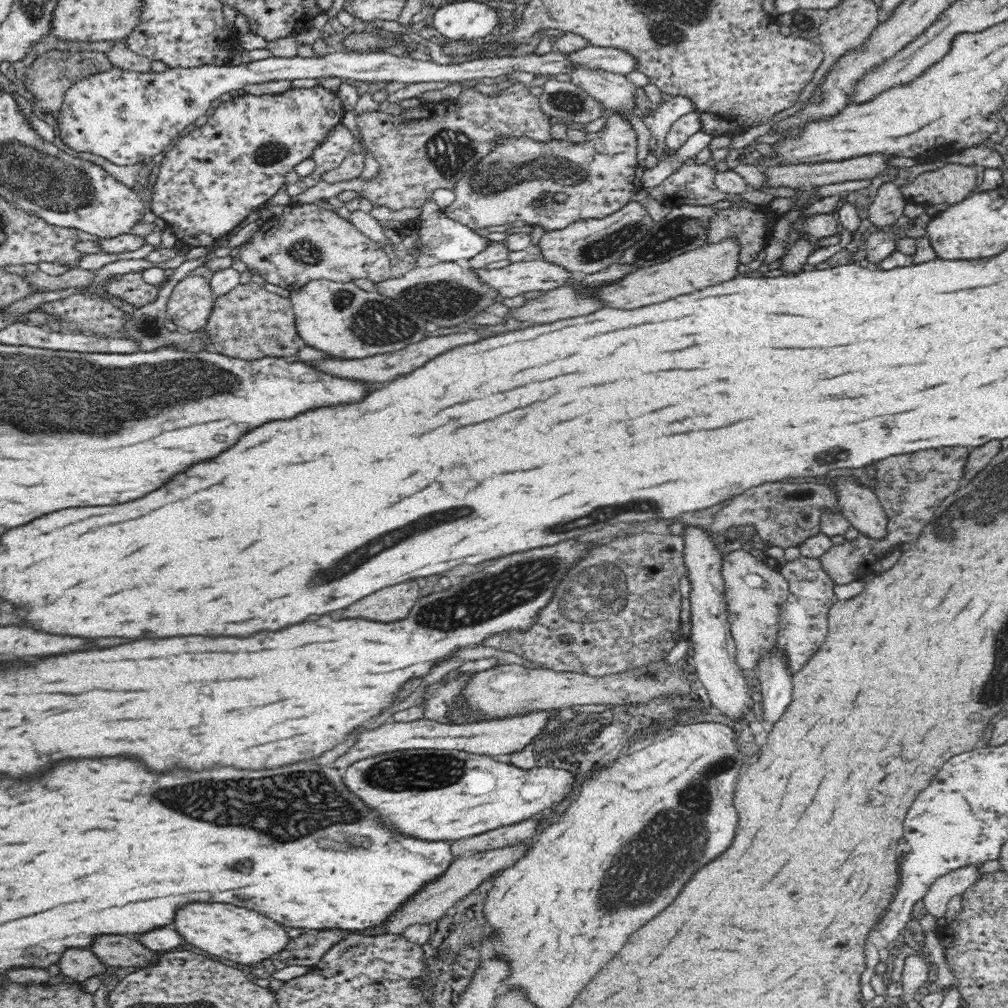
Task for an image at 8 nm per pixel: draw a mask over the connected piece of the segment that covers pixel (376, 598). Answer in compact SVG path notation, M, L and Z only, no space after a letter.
M416 580L394 584L354 602L350 608L342 610L342 618L368 618L382 622L400 620L402 616L408 616L418 596L420 594Z

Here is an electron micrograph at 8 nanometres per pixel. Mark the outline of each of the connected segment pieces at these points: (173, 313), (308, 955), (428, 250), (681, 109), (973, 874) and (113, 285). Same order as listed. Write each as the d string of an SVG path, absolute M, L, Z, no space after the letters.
M189 275L178 282L167 300L168 323L185 331L205 328L214 303L215 297L206 280Z
M340 928L306 931L299 936L290 937L284 948L277 952L275 959L286 966L300 965L312 968L332 946L352 933Z
M434 199L422 208L418 223L419 231L414 247L407 250L407 254L411 254L411 258L416 261L420 256L430 256L444 262L458 261L466 264L490 242L483 236L475 234L471 228L464 226L461 222L448 218L444 211L438 208Z
M674 95L661 105L654 107L650 117L642 119L645 125L651 130L652 136L656 137L659 146L665 144L665 134L679 118L696 110L692 99L684 95Z
M964 865L943 874L929 887L924 896L925 908L930 912L932 921L943 919L948 900L954 895L964 894L979 878L980 871L977 865Z
M128 272L128 274L116 274L104 284L106 296L130 304L132 308L142 308L159 297L160 286L146 283L142 279L143 272Z

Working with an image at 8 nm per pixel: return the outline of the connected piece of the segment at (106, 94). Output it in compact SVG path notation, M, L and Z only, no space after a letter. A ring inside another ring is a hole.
M590 45L574 53L552 51L543 55L526 55L517 58L484 58L452 64L437 64L421 53L401 57L387 51L351 53L332 50L323 58L266 58L238 66L204 65L194 68L169 68L158 71L127 71L117 67L96 73L75 82L66 92L62 106L57 110L56 141L74 154L86 152L102 156L118 166L134 166L160 154L180 130L192 124L210 108L212 100L222 94L244 88L246 84L260 84L271 80L319 80L341 78L350 83L377 82L468 82L483 76L494 78L519 70L524 72L556 74L567 73L570 66L594 68L616 74L632 74L639 70L639 59L632 53L614 47Z

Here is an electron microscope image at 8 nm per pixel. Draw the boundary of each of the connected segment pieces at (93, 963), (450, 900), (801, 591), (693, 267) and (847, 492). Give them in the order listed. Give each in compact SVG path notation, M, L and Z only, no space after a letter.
M66 948L58 958L58 966L62 974L81 984L86 978L104 972L107 967L90 950L82 948Z
M522 842L518 845L509 845L452 860L440 878L430 880L420 890L416 890L416 894L412 898L404 900L404 904L400 904L400 910L396 910L392 916L388 916L384 924L380 924L376 928L368 928L368 930L354 933L370 936L388 933L401 934L405 928L412 926L412 924L427 925L428 922L442 918L456 901L472 892L477 887L477 884L482 882L482 880L486 880L488 876L496 874L496 871L501 872L502 869L510 866L520 855L524 854L528 847L529 842Z
M801 556L795 561L786 562L779 573L787 580L789 595L780 606L775 650L783 654L787 670L793 676L824 644L827 637L827 614L838 597L834 593L835 582L826 574L818 558Z
M722 240L718 244L703 244L700 248L689 247L684 254L679 254L661 264L650 266L649 268L640 268L622 276L620 280L608 281L599 284L597 287L588 287L586 281L581 275L573 274L570 278L566 278L563 286L574 288L576 293L584 295L584 297L593 297L604 308L618 308L618 310L634 310L646 304L654 304L654 302L662 302L662 300L670 300L674 296L686 294L686 292L694 292L698 288L706 288L712 286L716 282L724 282L736 276L738 272L738 253L739 246L735 240Z
M842 477L835 483L841 512L852 528L872 540L886 539L888 517L876 493L850 477Z

